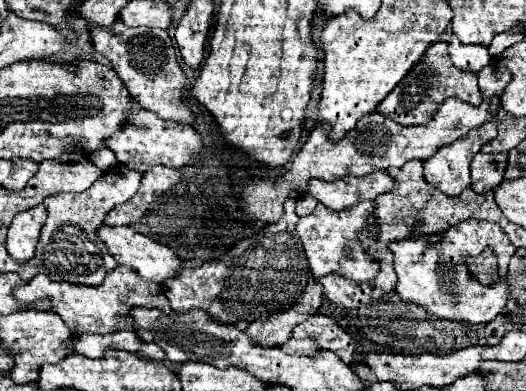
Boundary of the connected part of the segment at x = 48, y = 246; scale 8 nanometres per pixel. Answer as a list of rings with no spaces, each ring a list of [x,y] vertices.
[[[115,165],[105,171],[91,189],[83,193],[61,193],[55,197],[47,197],[43,203],[47,207],[47,221],[41,229],[41,237],[37,243],[35,257],[29,263],[19,263],[21,267],[35,267],[39,273],[53,275],[55,279],[63,279],[69,283],[83,285],[99,285],[105,275],[117,265],[117,261],[107,253],[103,241],[99,241],[95,229],[103,223],[107,211],[111,211],[117,203],[129,201],[141,183],[141,173],[127,169],[125,165]]]

